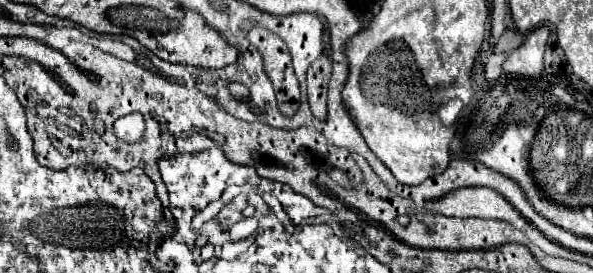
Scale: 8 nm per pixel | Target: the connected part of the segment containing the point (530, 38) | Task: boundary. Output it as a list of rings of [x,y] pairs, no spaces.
[[[545,25],[535,27],[523,39],[523,43],[509,53],[503,69],[511,75],[539,77],[543,71],[543,53],[549,45],[549,29]]]

